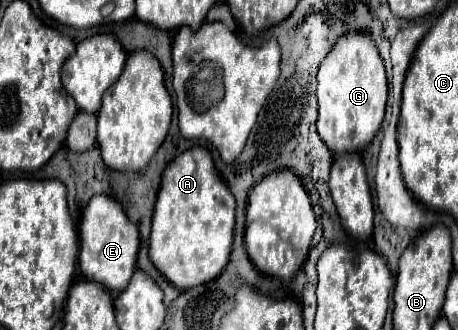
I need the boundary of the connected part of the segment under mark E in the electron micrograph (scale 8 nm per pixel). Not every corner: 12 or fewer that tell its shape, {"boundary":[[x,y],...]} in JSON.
{"boundary":[[92,196],[80,220],[86,280],[122,292],[138,228],[120,202]]}

